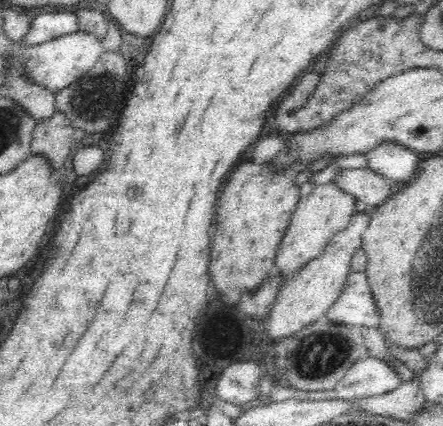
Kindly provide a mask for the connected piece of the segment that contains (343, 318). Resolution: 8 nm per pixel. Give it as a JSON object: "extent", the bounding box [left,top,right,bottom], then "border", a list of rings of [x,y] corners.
{"extent":[323,270,380,328],"border":[[[351,270],[347,274],[341,294],[324,314],[323,320],[347,327],[378,328],[380,326],[375,298],[364,271]]]}

